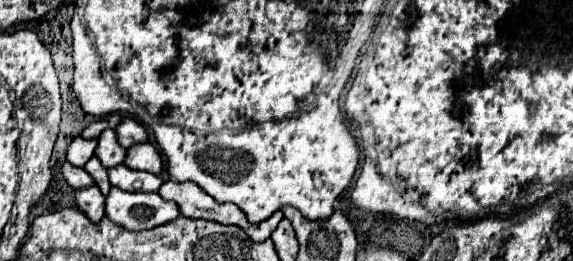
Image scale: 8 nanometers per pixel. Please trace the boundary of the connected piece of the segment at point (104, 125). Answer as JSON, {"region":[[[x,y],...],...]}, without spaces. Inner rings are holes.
{"region":[[[99,119],[99,121],[95,121],[95,123],[91,123],[83,133],[81,133],[81,137],[83,139],[97,139],[105,129],[109,129],[109,127],[115,127],[115,123],[113,123],[115,119]]]}

